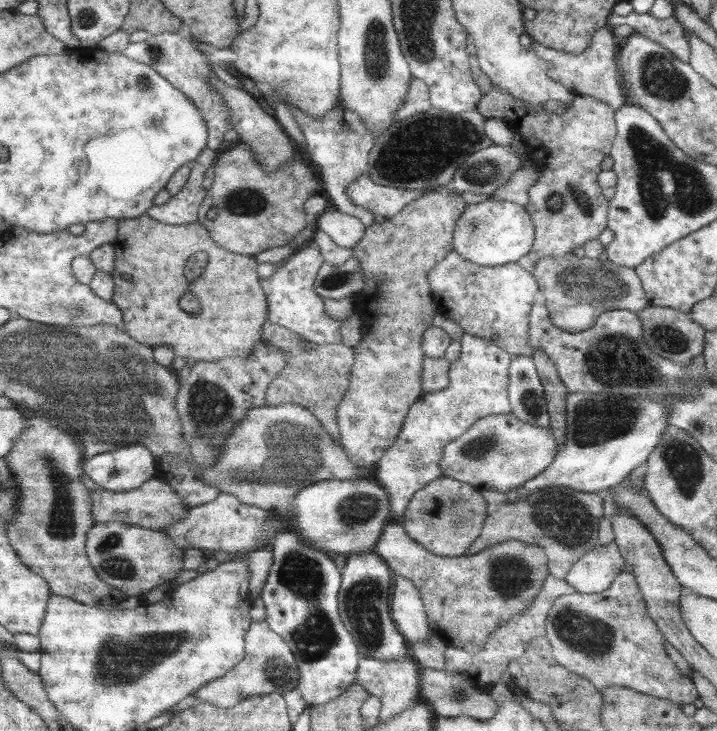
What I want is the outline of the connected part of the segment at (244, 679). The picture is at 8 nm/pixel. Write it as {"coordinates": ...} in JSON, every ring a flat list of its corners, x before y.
{"coordinates":[[252,620,245,634,244,658,224,676,207,682,204,687,190,694,196,697,195,704,210,704,220,708,232,708,242,700,264,696,270,692,292,692,297,689,300,673,296,659,286,641,278,636,265,620]]}

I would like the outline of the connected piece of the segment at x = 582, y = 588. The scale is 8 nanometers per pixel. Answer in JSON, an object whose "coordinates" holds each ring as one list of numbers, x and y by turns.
{"coordinates":[[615,541,610,544,597,544,590,552,579,558,566,574,566,582,575,588,576,593,592,594,594,592,604,592,615,579,617,574,628,571,628,564,620,554]]}

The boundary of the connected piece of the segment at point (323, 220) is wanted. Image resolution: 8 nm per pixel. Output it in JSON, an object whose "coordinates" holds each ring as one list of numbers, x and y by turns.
{"coordinates":[[329,209,317,219,317,229,325,234,338,247,354,249,364,237,366,226,362,222,335,209]]}

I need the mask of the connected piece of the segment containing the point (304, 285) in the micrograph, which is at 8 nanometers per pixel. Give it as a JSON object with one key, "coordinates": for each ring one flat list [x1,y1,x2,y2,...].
{"coordinates":[[311,240,281,262,270,278,262,278,260,285,267,298,268,318,274,324,297,332,306,342,318,345,341,344,344,320,331,317,325,309,323,298,314,291,314,280,324,261,318,246]]}

